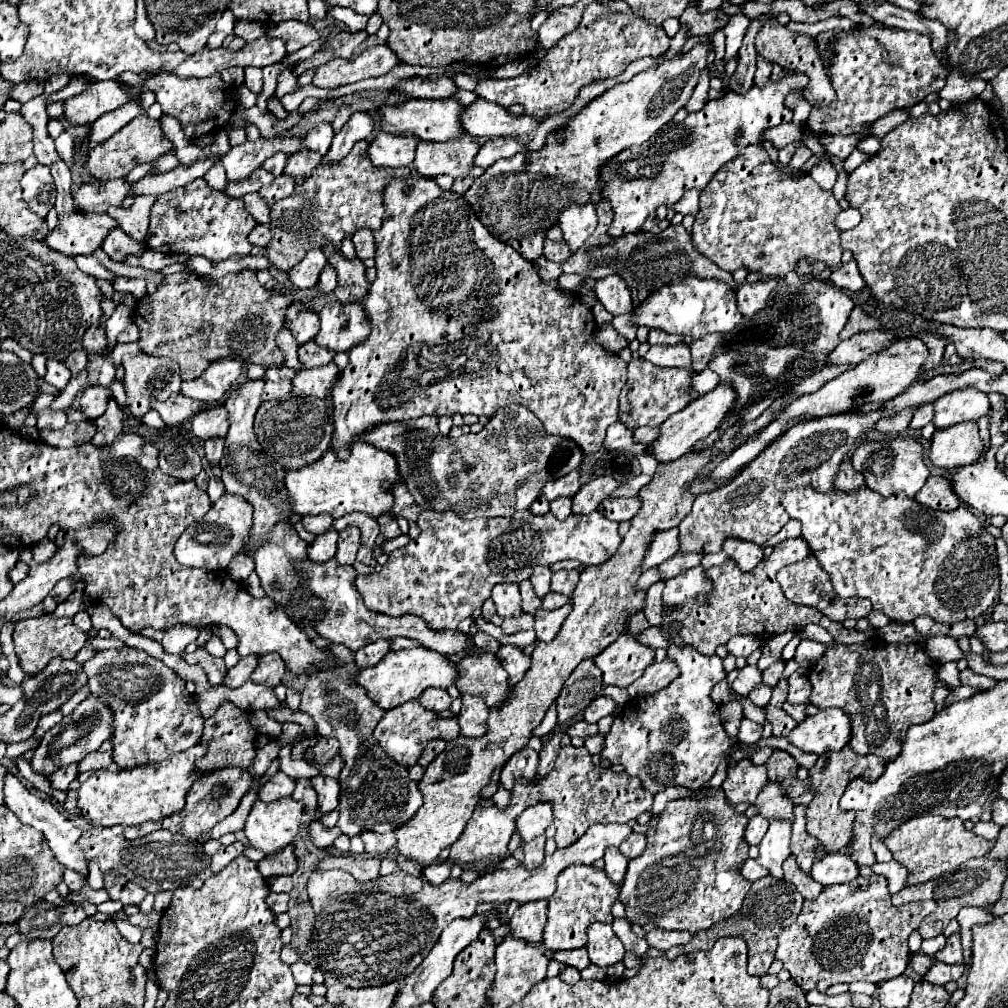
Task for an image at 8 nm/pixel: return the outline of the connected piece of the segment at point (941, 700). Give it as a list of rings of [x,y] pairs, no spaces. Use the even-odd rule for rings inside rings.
[[[938,679],[936,681],[936,689],[933,693],[933,700],[935,701],[935,712],[939,713],[945,708],[945,698],[949,694],[949,689],[943,685]]]

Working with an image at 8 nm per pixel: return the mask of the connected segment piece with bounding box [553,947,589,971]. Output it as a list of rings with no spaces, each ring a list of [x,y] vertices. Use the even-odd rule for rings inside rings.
[[[585,947],[571,949],[571,951],[557,951],[557,953],[553,955],[553,959],[563,961],[563,963],[567,963],[567,965],[573,965],[573,967],[577,967],[579,971],[589,965],[589,961],[587,961],[587,949],[585,949]]]

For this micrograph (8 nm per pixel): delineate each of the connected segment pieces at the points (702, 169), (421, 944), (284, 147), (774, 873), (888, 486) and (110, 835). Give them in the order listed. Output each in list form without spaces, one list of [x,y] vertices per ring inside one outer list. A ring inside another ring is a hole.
[[[783,71],[783,77],[779,81],[769,79],[763,87],[753,85],[745,93],[737,91],[725,91],[719,99],[711,99],[701,111],[689,113],[681,123],[669,123],[653,141],[647,141],[645,145],[633,145],[621,153],[617,153],[611,161],[607,161],[601,169],[601,179],[605,181],[603,197],[609,197],[611,207],[615,211],[615,219],[609,227],[609,235],[625,235],[635,233],[643,227],[647,215],[655,213],[661,205],[669,207],[669,215],[673,213],[673,205],[683,197],[689,189],[705,189],[709,181],[715,177],[715,173],[729,161],[733,161],[741,149],[749,145],[759,145],[765,139],[765,131],[783,123],[791,123],[793,109],[785,105],[787,95],[799,95],[803,97],[803,91],[809,83],[809,77],[799,71]]]
[[[621,823],[593,825],[571,847],[547,855],[537,869],[529,871],[523,865],[513,871],[495,869],[469,885],[461,879],[429,885],[429,881],[415,879],[403,871],[369,883],[357,883],[349,873],[339,869],[313,871],[307,881],[309,901],[315,911],[313,927],[309,927],[309,937],[305,937],[309,945],[295,943],[295,951],[301,961],[325,973],[325,985],[343,983],[351,987],[375,987],[401,981],[427,957],[441,931],[457,917],[471,917],[477,903],[529,903],[549,899],[555,891],[555,879],[565,867],[573,863],[591,865],[603,857],[607,847],[619,847],[631,833],[633,829]]]
[[[261,137],[255,143],[247,141],[243,145],[231,147],[227,151],[227,155],[217,159],[217,163],[225,167],[229,181],[241,181],[241,179],[249,177],[251,171],[261,167],[263,161],[269,159],[271,155],[275,155],[277,151],[293,155],[293,153],[301,151],[303,147],[305,147],[303,139],[299,139],[299,137],[285,137],[285,139],[263,139]]]
[[[773,821],[759,843],[759,857],[757,863],[769,869],[769,875],[775,879],[783,879],[781,865],[791,855],[791,821]]]
[[[887,439],[863,443],[853,451],[851,463],[859,473],[863,473],[867,487],[883,497],[891,497],[897,491],[905,491],[907,497],[915,497],[929,477],[929,469],[923,463],[923,447],[913,439]]]
[[[114,825],[105,829],[89,829],[77,841],[77,847],[83,851],[87,861],[95,861],[99,869],[115,869],[123,877],[141,885],[147,893],[159,893],[165,889],[175,891],[181,885],[199,887],[213,873],[209,871],[209,857],[205,855],[201,845],[193,845],[185,841],[185,837],[169,833],[165,829],[157,829],[145,837],[135,841],[127,841],[123,837],[122,826]]]

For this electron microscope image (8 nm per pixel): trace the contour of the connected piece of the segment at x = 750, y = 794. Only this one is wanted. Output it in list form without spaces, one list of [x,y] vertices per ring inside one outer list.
[[[743,759],[727,769],[727,779],[721,787],[731,803],[755,803],[767,783],[767,767],[755,765],[751,759]]]

